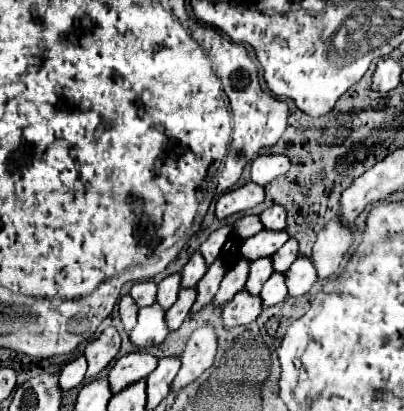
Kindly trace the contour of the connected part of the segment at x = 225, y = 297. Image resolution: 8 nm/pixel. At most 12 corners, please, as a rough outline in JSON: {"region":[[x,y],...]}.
{"region":[[238,260],[216,292],[214,310],[244,288],[250,264]]}

